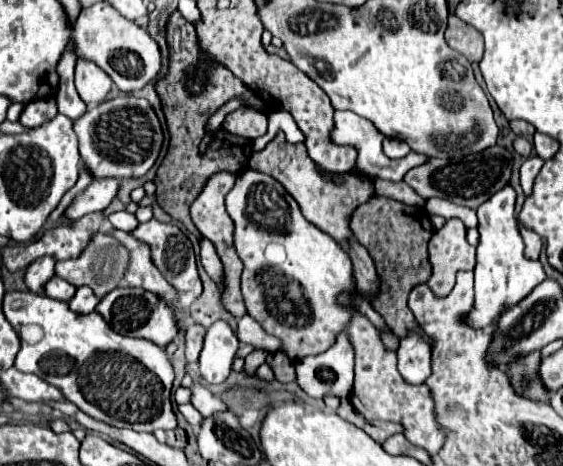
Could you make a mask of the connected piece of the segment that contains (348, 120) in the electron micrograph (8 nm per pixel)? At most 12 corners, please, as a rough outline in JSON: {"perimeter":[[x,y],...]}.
{"perimeter":[[334,112],[330,140],[358,152],[358,170],[398,180],[428,156],[410,152],[390,160],[382,134],[354,112]]}

